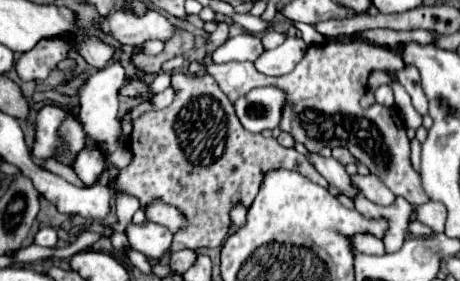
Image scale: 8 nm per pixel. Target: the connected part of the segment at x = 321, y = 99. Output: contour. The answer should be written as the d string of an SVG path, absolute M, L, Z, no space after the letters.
M220 22L218 28L208 34L208 40L206 40L206 58L204 58L204 70L206 74L210 74L220 90L234 102L236 98L240 98L240 92L248 92L252 88L258 88L258 86L266 86L266 84L272 84L280 90L284 90L286 94L286 104L282 108L282 120L280 120L280 130L282 132L288 132L296 142L304 144L308 152L320 152L322 148L336 148L336 146L346 146L350 150L350 154L362 162L364 166L368 166L368 170L378 176L396 196L404 196L408 198L408 202L412 202L414 206L420 206L424 202L428 202L430 198L424 194L422 190L422 184L420 184L420 174L412 168L412 162L410 162L410 140L406 136L406 128L404 128L404 122L398 114L396 108L388 108L388 106L380 106L380 104L374 104L372 108L364 110L360 106L360 96L362 96L362 88L360 88L360 94L354 94L352 98L352 92L350 92L350 80L368 80L370 72L378 68L378 64L404 64L404 60L400 58L400 54L392 52L390 48L386 46L376 46L376 44L370 44L370 42L360 42L360 40L350 40L350 42L326 42L322 46L310 46L304 54L304 58L298 62L298 66L286 74L286 76L266 76L262 72L258 72L254 68L254 62L226 62L226 64L216 64L212 60L212 52L226 44L226 32L228 32L228 24L226 22Z

